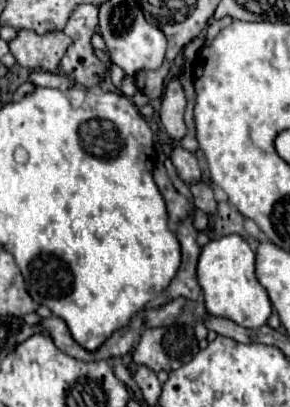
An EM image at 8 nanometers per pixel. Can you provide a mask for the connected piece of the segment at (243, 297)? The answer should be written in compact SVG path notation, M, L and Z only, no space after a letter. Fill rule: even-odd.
M239 235L219 237L203 247L197 265L197 279L203 289L205 309L209 315L231 319L247 329L257 329L267 323L273 309L265 287L255 277L253 265L255 253L251 251L249 243Z

